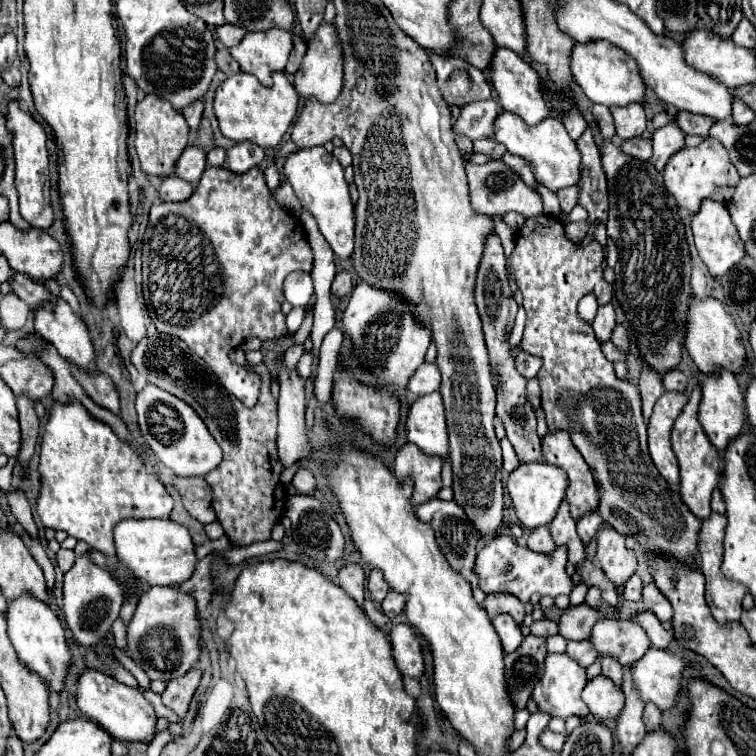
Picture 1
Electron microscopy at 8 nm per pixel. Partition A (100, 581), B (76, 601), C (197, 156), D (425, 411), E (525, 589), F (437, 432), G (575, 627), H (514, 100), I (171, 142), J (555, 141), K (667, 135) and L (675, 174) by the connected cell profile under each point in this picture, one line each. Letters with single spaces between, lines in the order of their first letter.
A B
C
D F
E
G
H
I
J
K
L

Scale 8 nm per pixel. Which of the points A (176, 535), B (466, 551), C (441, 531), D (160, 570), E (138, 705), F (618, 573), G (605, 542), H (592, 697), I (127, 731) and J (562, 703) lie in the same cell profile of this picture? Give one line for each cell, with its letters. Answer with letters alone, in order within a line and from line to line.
A D
B C
E I
F G
H
J

